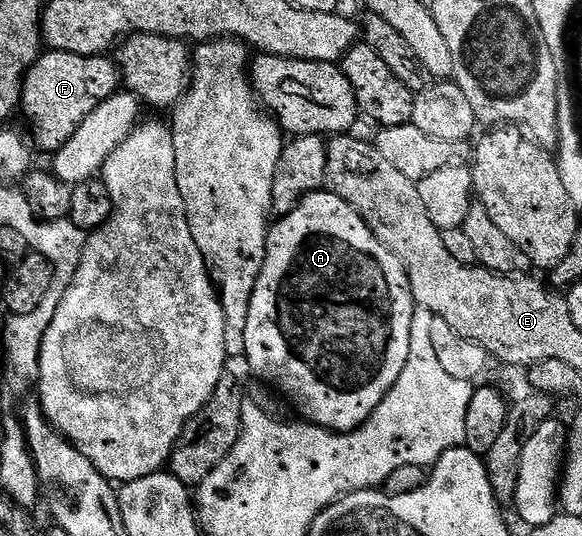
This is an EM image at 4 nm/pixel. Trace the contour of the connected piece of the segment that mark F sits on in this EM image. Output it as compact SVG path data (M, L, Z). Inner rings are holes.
M49 50L42 53L37 63L27 71L21 83L20 113L25 113L29 126L33 129L32 141L36 149L56 152L79 132L79 124L103 104L122 85L116 61L112 57L75 56L75 52Z

